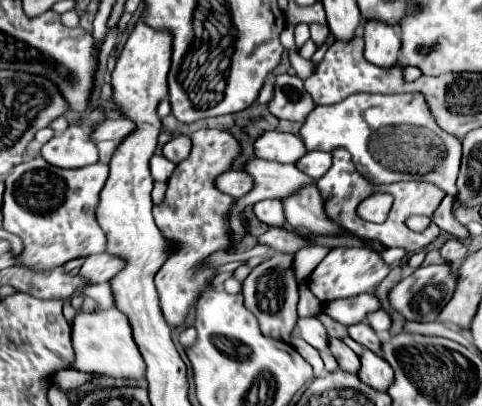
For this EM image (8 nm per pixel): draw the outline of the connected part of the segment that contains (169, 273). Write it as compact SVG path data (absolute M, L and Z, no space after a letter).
M200 129L190 137L192 151L188 159L176 165L168 181L164 201L152 207L154 221L162 233L178 241L178 251L162 265L156 275L160 307L170 327L180 327L186 321L190 307L196 307L198 297L202 297L202 293L210 287L210 281L218 275L216 267L202 267L204 259L214 251L230 249L230 205L234 205L234 199L214 189L214 177L230 169L242 153L240 143L228 131Z

